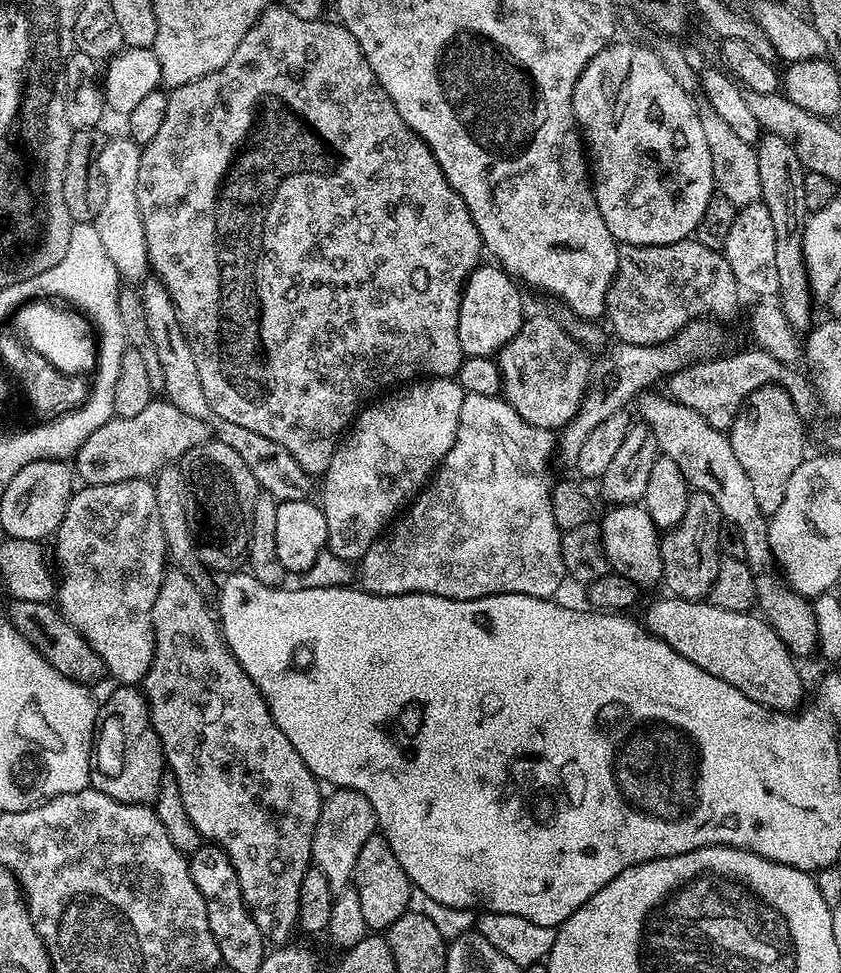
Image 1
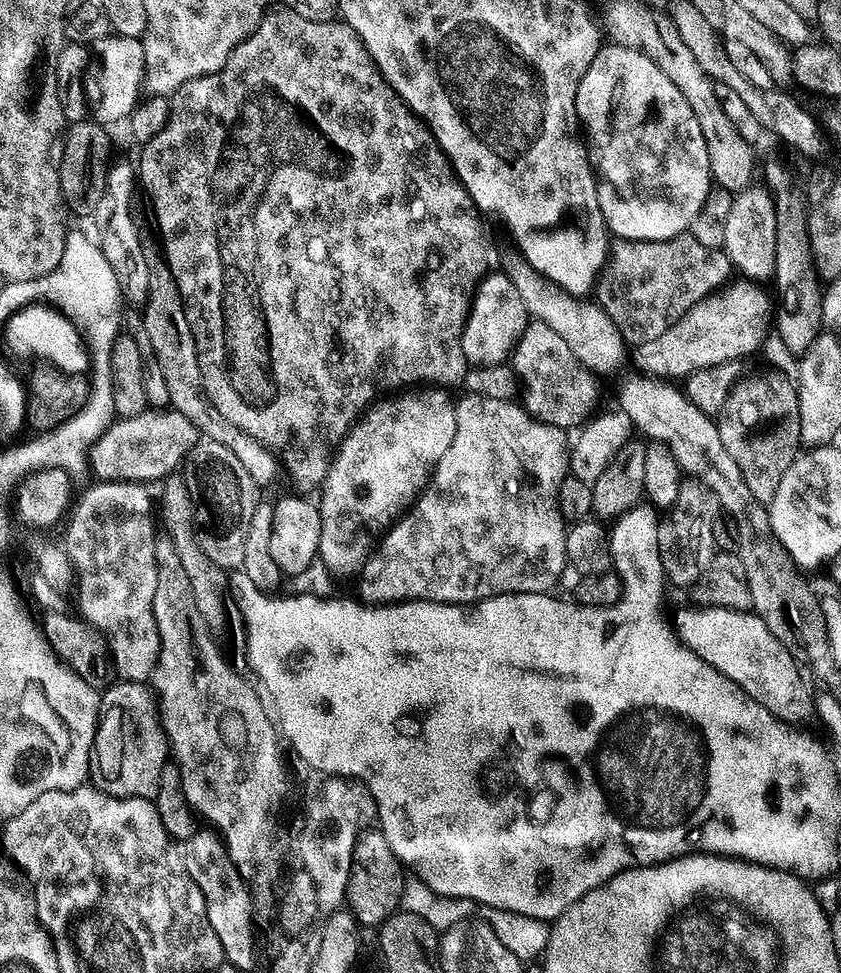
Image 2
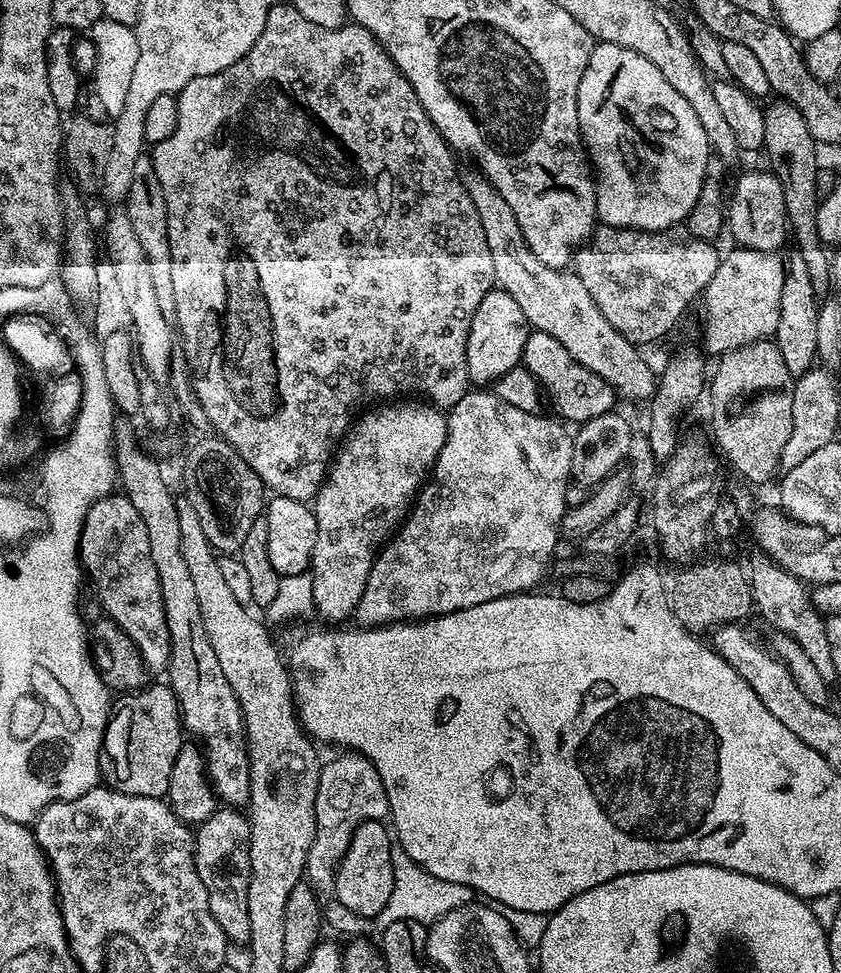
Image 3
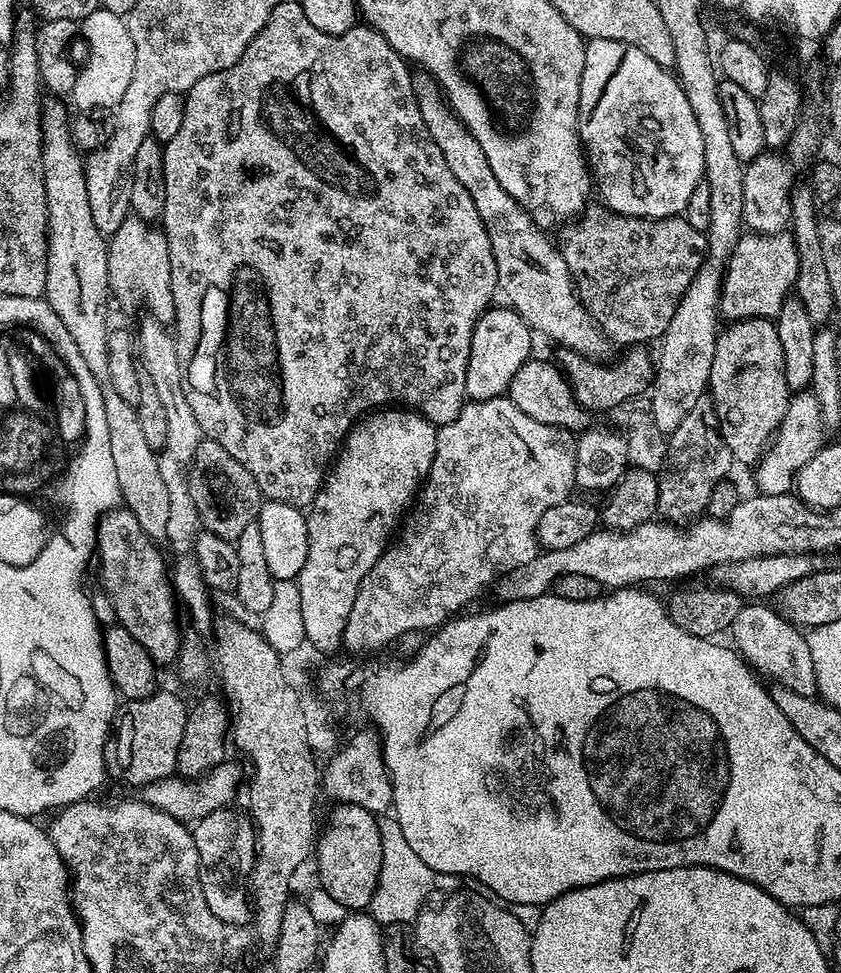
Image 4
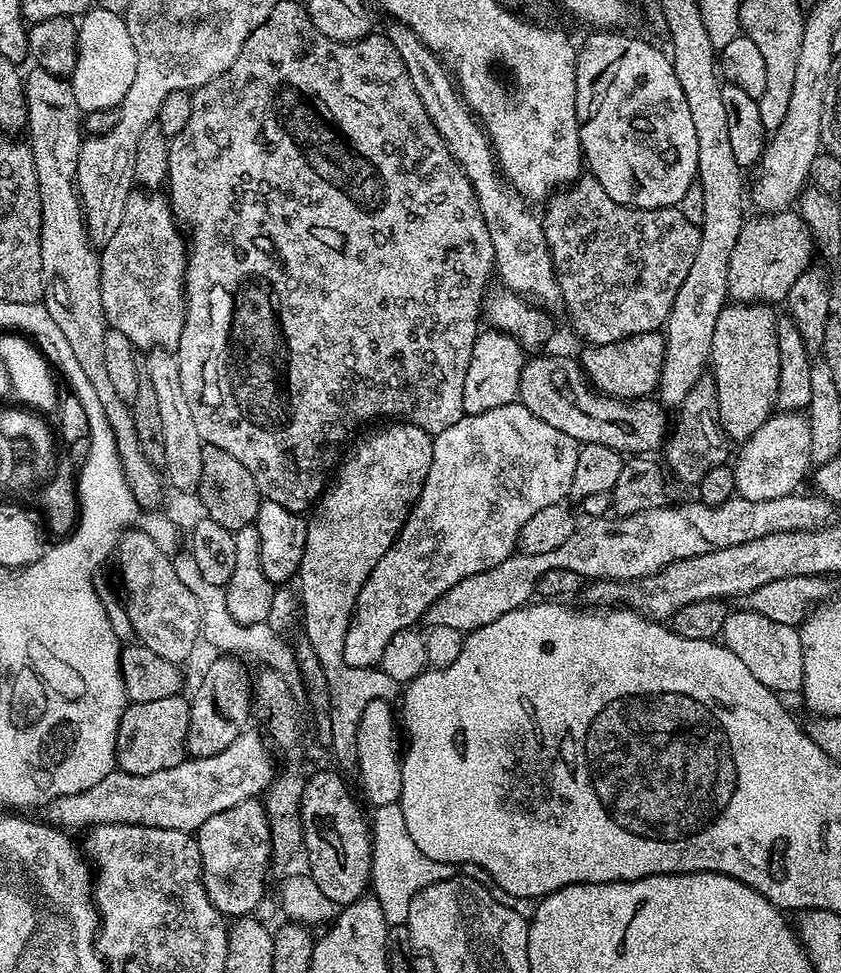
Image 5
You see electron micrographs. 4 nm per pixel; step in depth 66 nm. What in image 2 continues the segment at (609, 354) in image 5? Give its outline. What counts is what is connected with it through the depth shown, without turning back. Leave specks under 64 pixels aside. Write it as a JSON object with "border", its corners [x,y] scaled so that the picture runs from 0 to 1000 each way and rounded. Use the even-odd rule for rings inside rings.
{"border":[[[629,328],[606,373],[621,398],[621,418],[636,432],[660,440],[685,442],[710,422],[709,414],[713,411],[710,387],[683,366],[672,348],[649,335],[649,331]]]}

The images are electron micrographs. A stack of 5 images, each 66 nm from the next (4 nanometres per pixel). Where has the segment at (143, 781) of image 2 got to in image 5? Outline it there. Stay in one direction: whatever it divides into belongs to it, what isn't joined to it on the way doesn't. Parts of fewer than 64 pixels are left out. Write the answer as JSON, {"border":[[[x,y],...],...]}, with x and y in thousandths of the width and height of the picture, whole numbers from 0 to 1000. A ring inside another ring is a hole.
{"border":[[[205,714],[183,721],[153,723],[147,729],[140,754],[136,758],[137,788],[155,795],[188,795],[188,791],[202,791],[202,787],[212,787],[221,779],[221,754],[225,746],[226,730],[224,719],[218,714]]]}

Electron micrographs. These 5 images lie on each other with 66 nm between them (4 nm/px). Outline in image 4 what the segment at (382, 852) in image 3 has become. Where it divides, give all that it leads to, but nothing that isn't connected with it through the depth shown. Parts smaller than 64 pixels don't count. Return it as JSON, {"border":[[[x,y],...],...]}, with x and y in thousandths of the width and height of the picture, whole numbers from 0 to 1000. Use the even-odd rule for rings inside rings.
{"border":[[[401,825],[390,848],[379,856],[375,864],[373,886],[376,896],[380,899],[379,912],[385,914],[392,923],[407,927],[407,931],[415,935],[433,935],[442,928],[449,911],[449,898],[454,894],[454,857],[452,856],[452,843],[448,836],[430,831],[426,827]]]}

